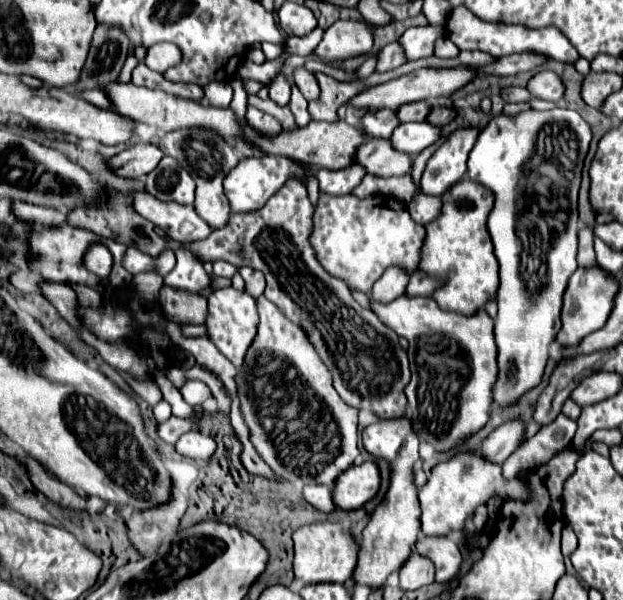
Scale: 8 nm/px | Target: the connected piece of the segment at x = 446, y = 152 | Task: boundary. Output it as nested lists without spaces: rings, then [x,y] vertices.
[[[478,127],[458,129],[448,141],[430,157],[420,179],[420,191],[426,195],[442,195],[450,185],[460,181],[466,173],[468,153],[478,137]]]

